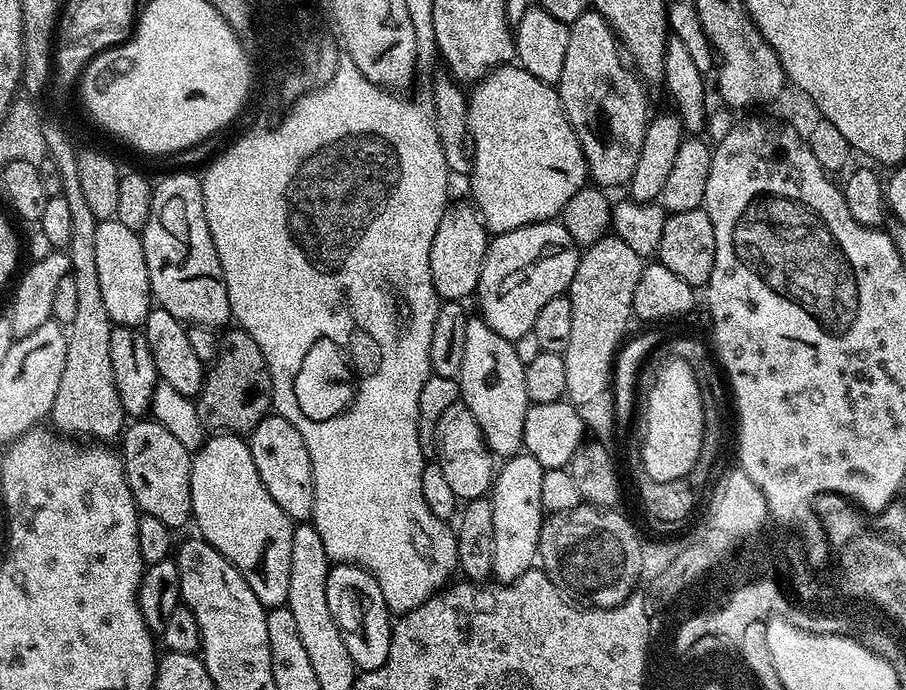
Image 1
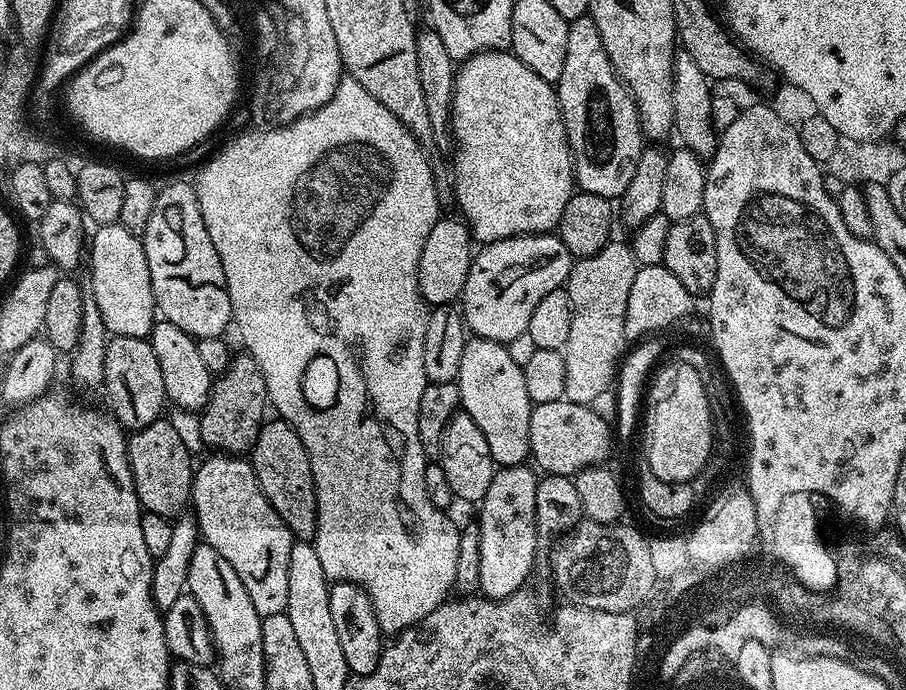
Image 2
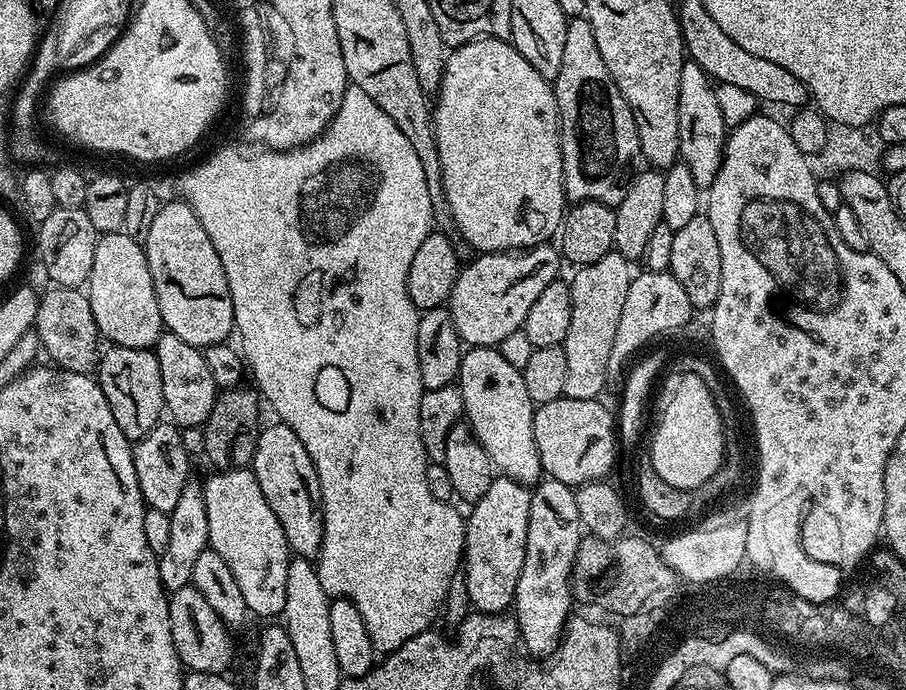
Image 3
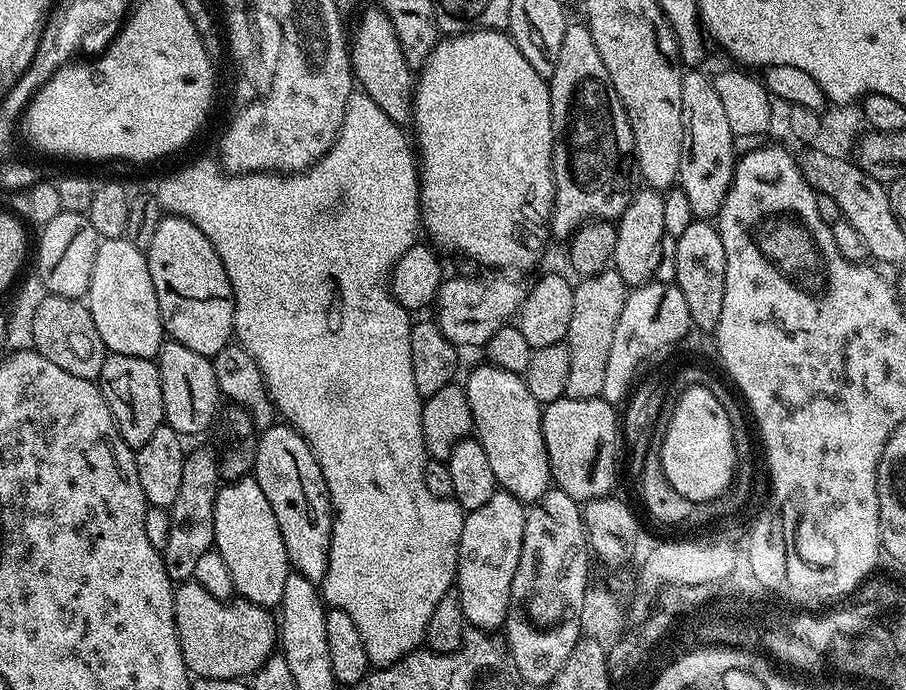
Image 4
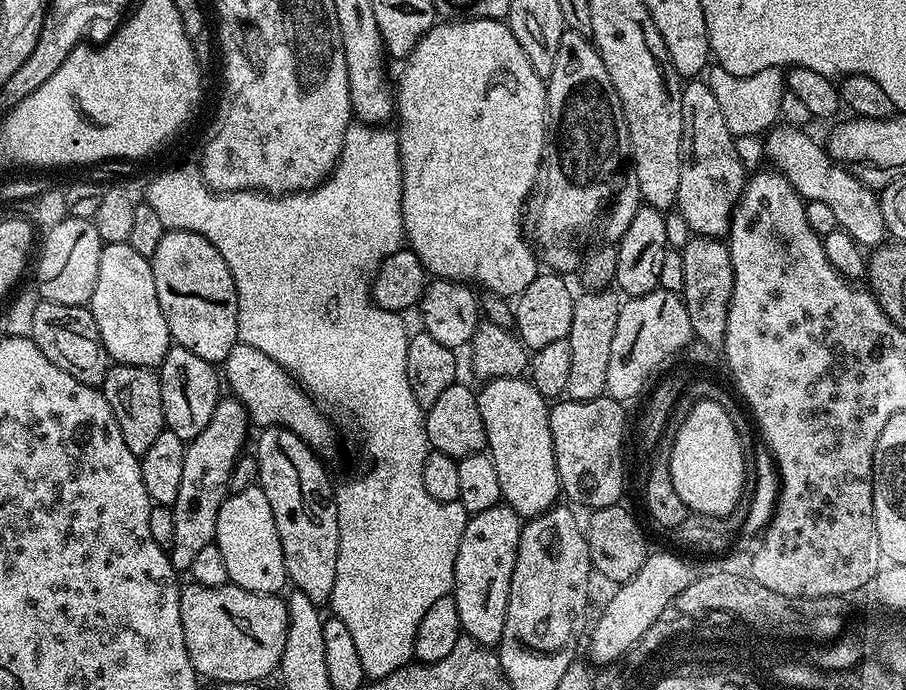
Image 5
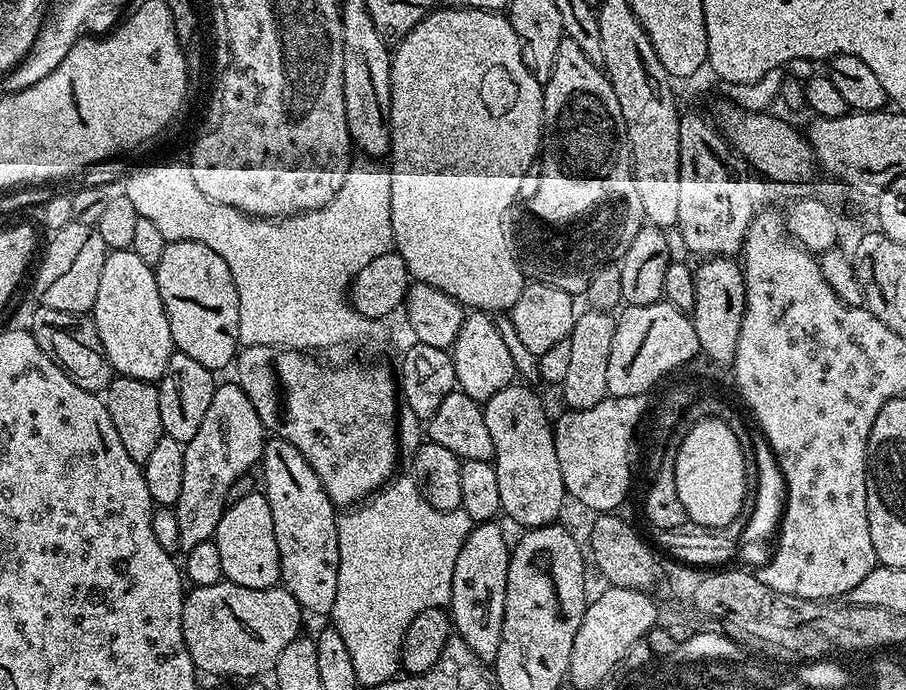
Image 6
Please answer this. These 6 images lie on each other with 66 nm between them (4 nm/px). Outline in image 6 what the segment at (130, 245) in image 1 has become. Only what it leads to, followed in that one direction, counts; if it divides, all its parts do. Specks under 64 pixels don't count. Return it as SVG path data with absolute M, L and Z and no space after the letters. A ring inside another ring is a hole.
M131 250L109 251L102 266L102 278L98 281L98 298L90 315L96 323L98 338L102 338L106 358L112 363L113 373L160 381L174 345L153 265L142 262L142 258Z

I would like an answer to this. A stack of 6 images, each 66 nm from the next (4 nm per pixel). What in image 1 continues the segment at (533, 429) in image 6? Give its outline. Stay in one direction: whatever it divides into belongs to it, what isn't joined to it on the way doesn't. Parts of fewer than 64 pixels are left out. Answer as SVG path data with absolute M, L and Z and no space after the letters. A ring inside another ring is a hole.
M479 318L469 319L466 326L466 351L462 354L462 370L458 377L460 400L474 414L474 422L482 430L493 457L515 456L524 446L522 422L530 403L526 394L524 364L518 358L515 343L490 330Z

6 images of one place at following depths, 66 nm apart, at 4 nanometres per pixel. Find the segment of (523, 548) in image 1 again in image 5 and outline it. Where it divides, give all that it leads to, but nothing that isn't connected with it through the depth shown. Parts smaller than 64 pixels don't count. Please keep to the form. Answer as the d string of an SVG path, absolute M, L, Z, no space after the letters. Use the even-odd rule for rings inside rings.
M501 502L490 506L490 510L469 515L462 542L458 546L452 583L460 626L463 635L485 646L499 645L502 638L521 527L522 517Z

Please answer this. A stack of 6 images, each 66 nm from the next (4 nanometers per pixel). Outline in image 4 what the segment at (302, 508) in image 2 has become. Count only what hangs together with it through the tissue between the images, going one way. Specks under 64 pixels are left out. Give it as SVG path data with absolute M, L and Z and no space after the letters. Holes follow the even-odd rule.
M276 422L259 433L254 478L278 518L289 565L306 578L323 581L332 541L332 499L311 446L291 424Z

